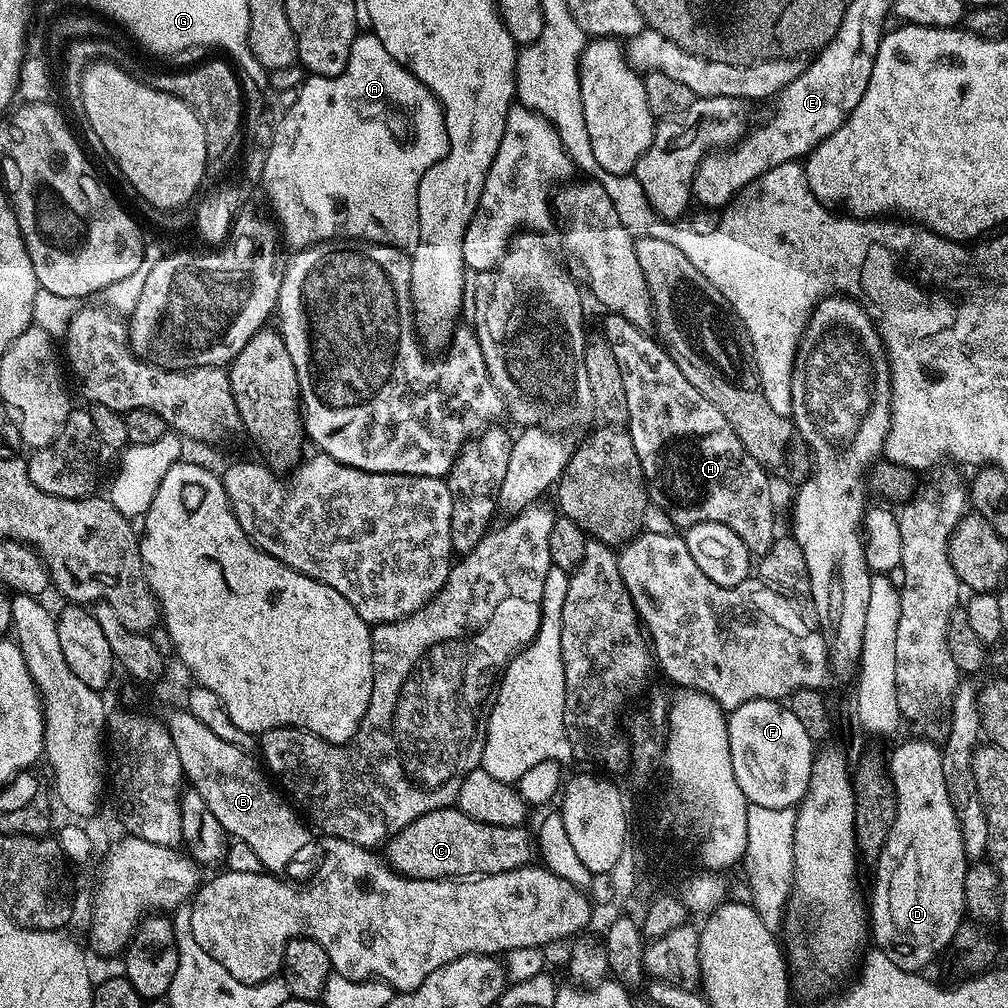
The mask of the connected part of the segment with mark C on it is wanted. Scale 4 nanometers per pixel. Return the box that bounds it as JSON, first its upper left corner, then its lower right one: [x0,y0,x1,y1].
[386,807,534,880]

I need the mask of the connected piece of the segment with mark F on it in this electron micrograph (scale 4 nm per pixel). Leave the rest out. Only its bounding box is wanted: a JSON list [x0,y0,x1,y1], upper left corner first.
[728,700,814,808]

